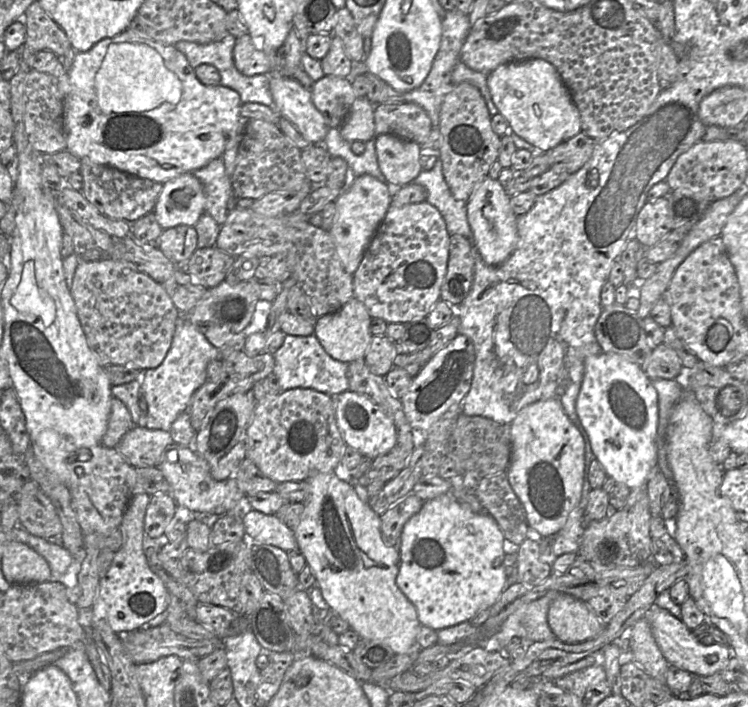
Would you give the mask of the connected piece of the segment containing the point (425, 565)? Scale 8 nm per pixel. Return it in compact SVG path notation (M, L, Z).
M451 491L436 498L424 501L421 510L412 516L406 522L403 528L401 544L398 549L400 554L399 572L396 578L398 587L416 607L420 623L438 631L466 621L470 621L480 612L490 609L498 601L499 597L504 591L504 585L507 579L504 569L504 542L505 538L503 532L491 515L478 514L473 512L468 507L463 506L454 498Z

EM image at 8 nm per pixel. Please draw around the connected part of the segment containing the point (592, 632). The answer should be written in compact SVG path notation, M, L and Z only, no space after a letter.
M567 593L551 602L547 621L554 637L567 644L592 639L605 627L586 602Z

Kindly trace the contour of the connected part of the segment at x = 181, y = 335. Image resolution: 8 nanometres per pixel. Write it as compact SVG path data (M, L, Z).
M180 313L175 323L171 346L163 360L156 368L147 369L142 374L142 384L140 393L146 400L148 412L146 415L140 415L140 421L137 425L148 429L160 429L169 431L176 418L187 410L188 405L194 393L206 382L207 366L210 361L220 358L220 349L213 346L207 338Z

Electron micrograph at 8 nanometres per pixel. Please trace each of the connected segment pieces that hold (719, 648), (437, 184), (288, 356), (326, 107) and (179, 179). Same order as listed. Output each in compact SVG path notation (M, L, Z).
M656 604L650 607L644 618L649 621L654 638L669 664L675 665L691 675L708 676L718 673L732 655L730 647L716 643L711 646L701 644L681 619Z
M439 157L430 170L421 170L411 183L427 189L426 201L438 209L449 235L460 234L472 242L472 231L467 220L467 202L457 200L451 194Z
M314 334L308 336L286 335L282 346L273 354L273 357L275 360L273 373L276 375L282 391L310 388L329 396L336 396L349 390L349 363L332 358Z
M324 75L310 88L312 101L326 124L339 128L350 112L357 95L345 77Z
M192 173L181 174L163 184L153 213L163 229L178 225L195 226L204 212L206 196L202 182Z

